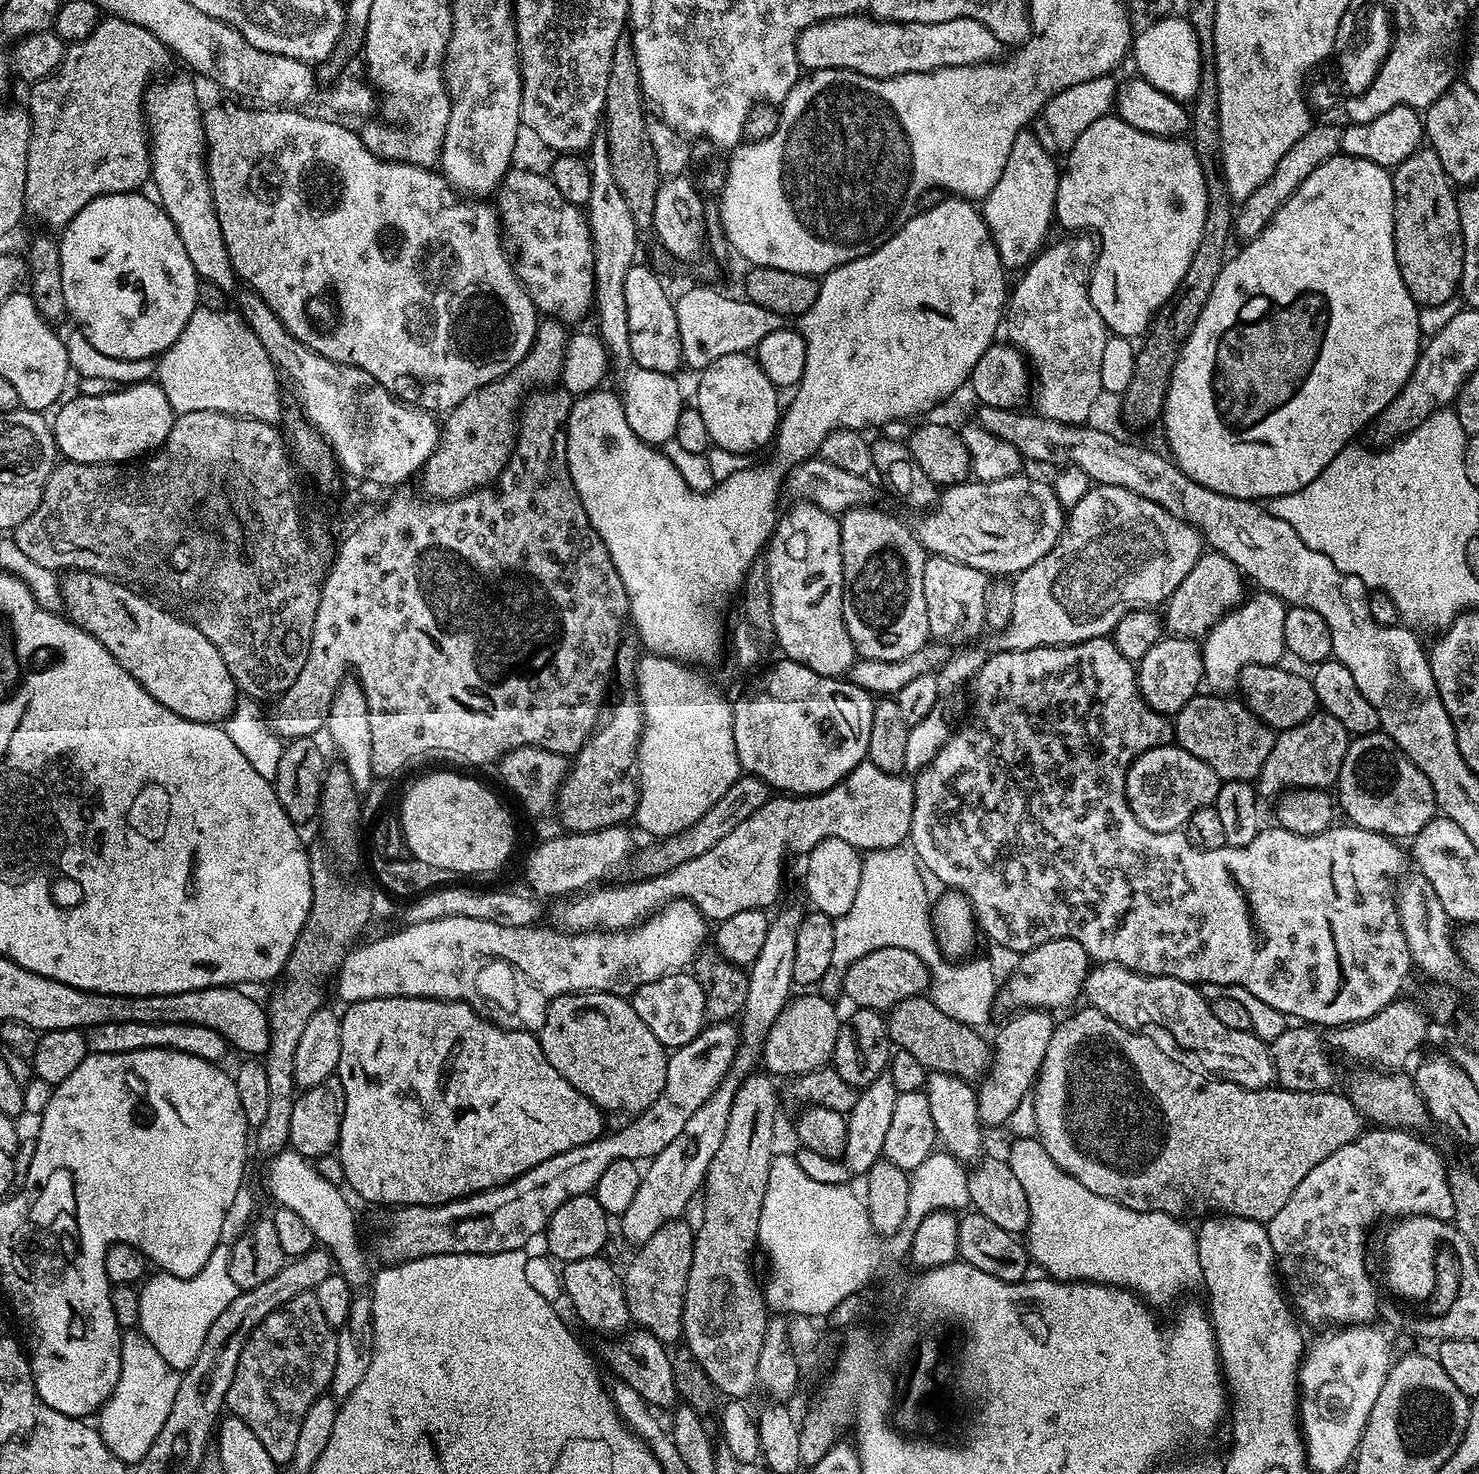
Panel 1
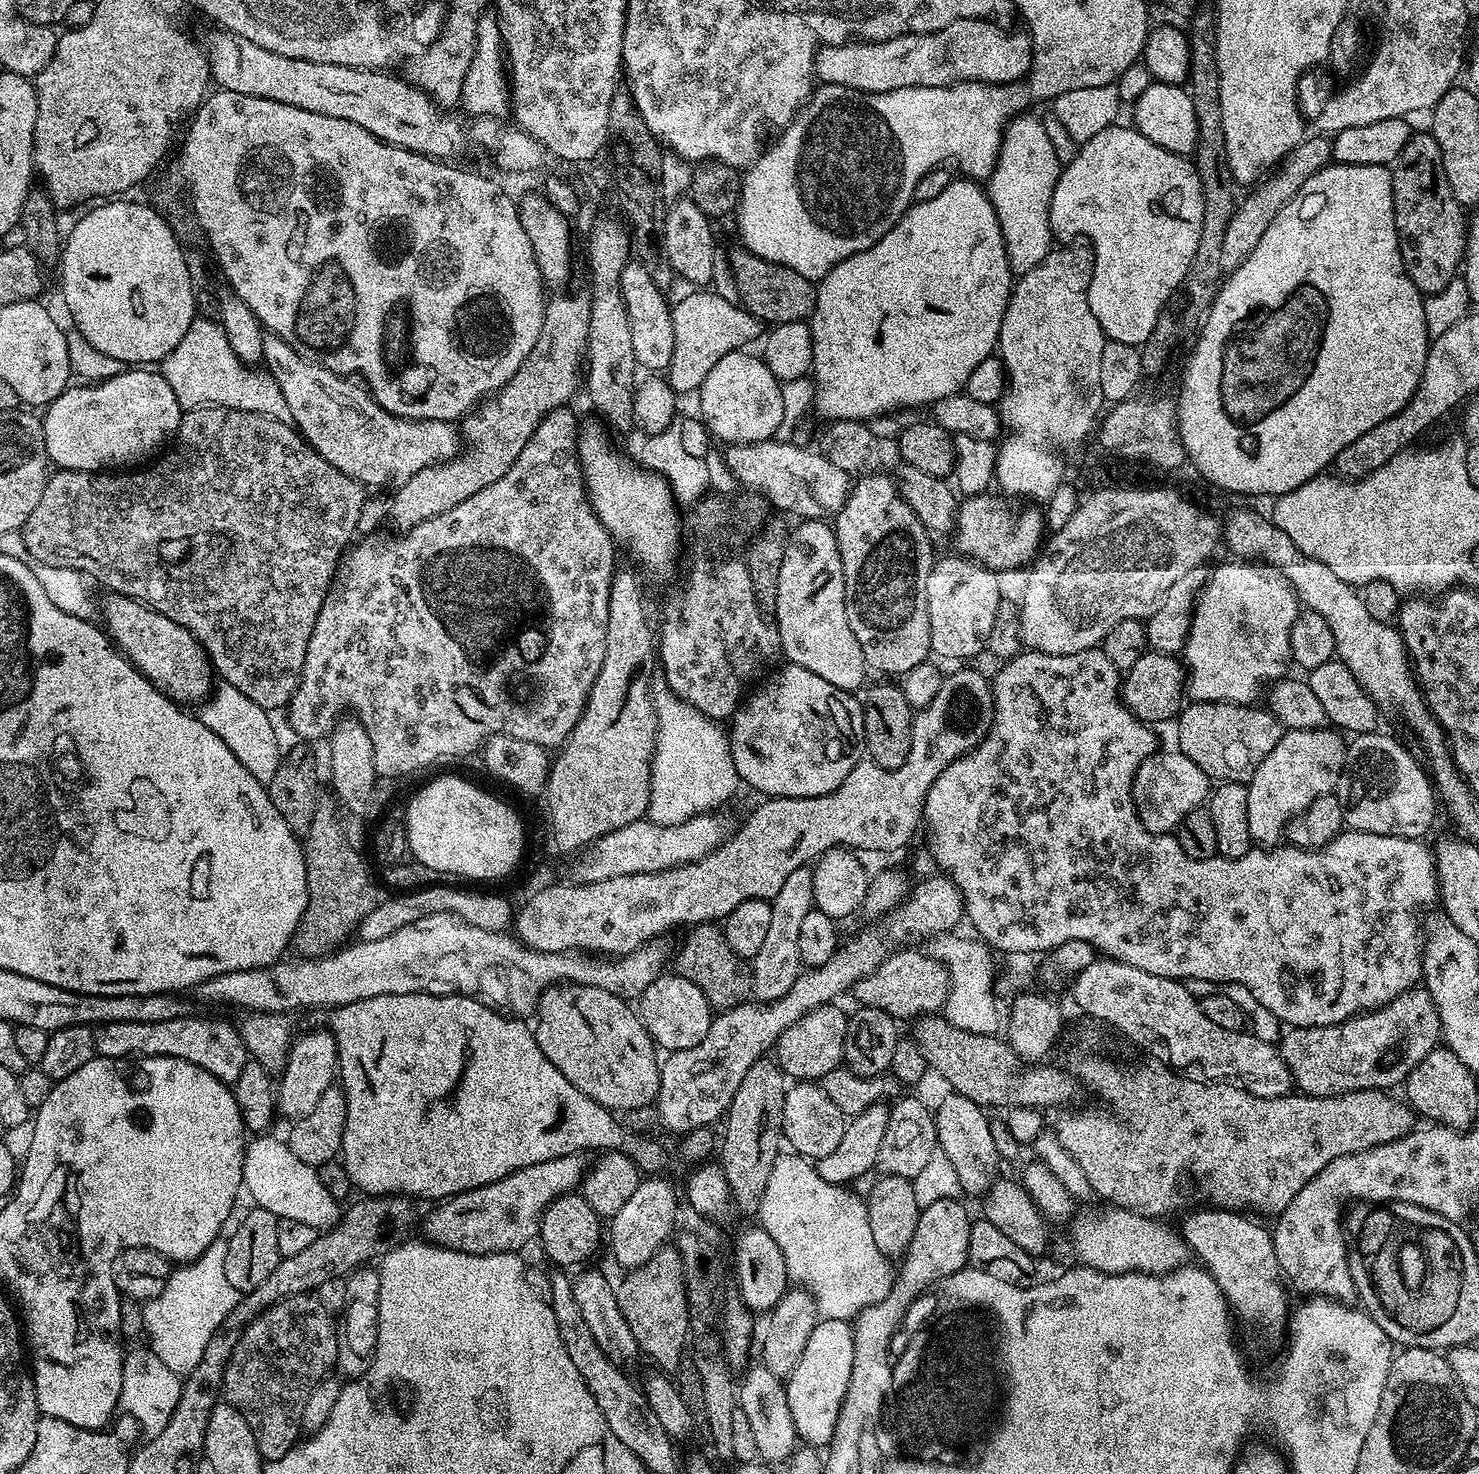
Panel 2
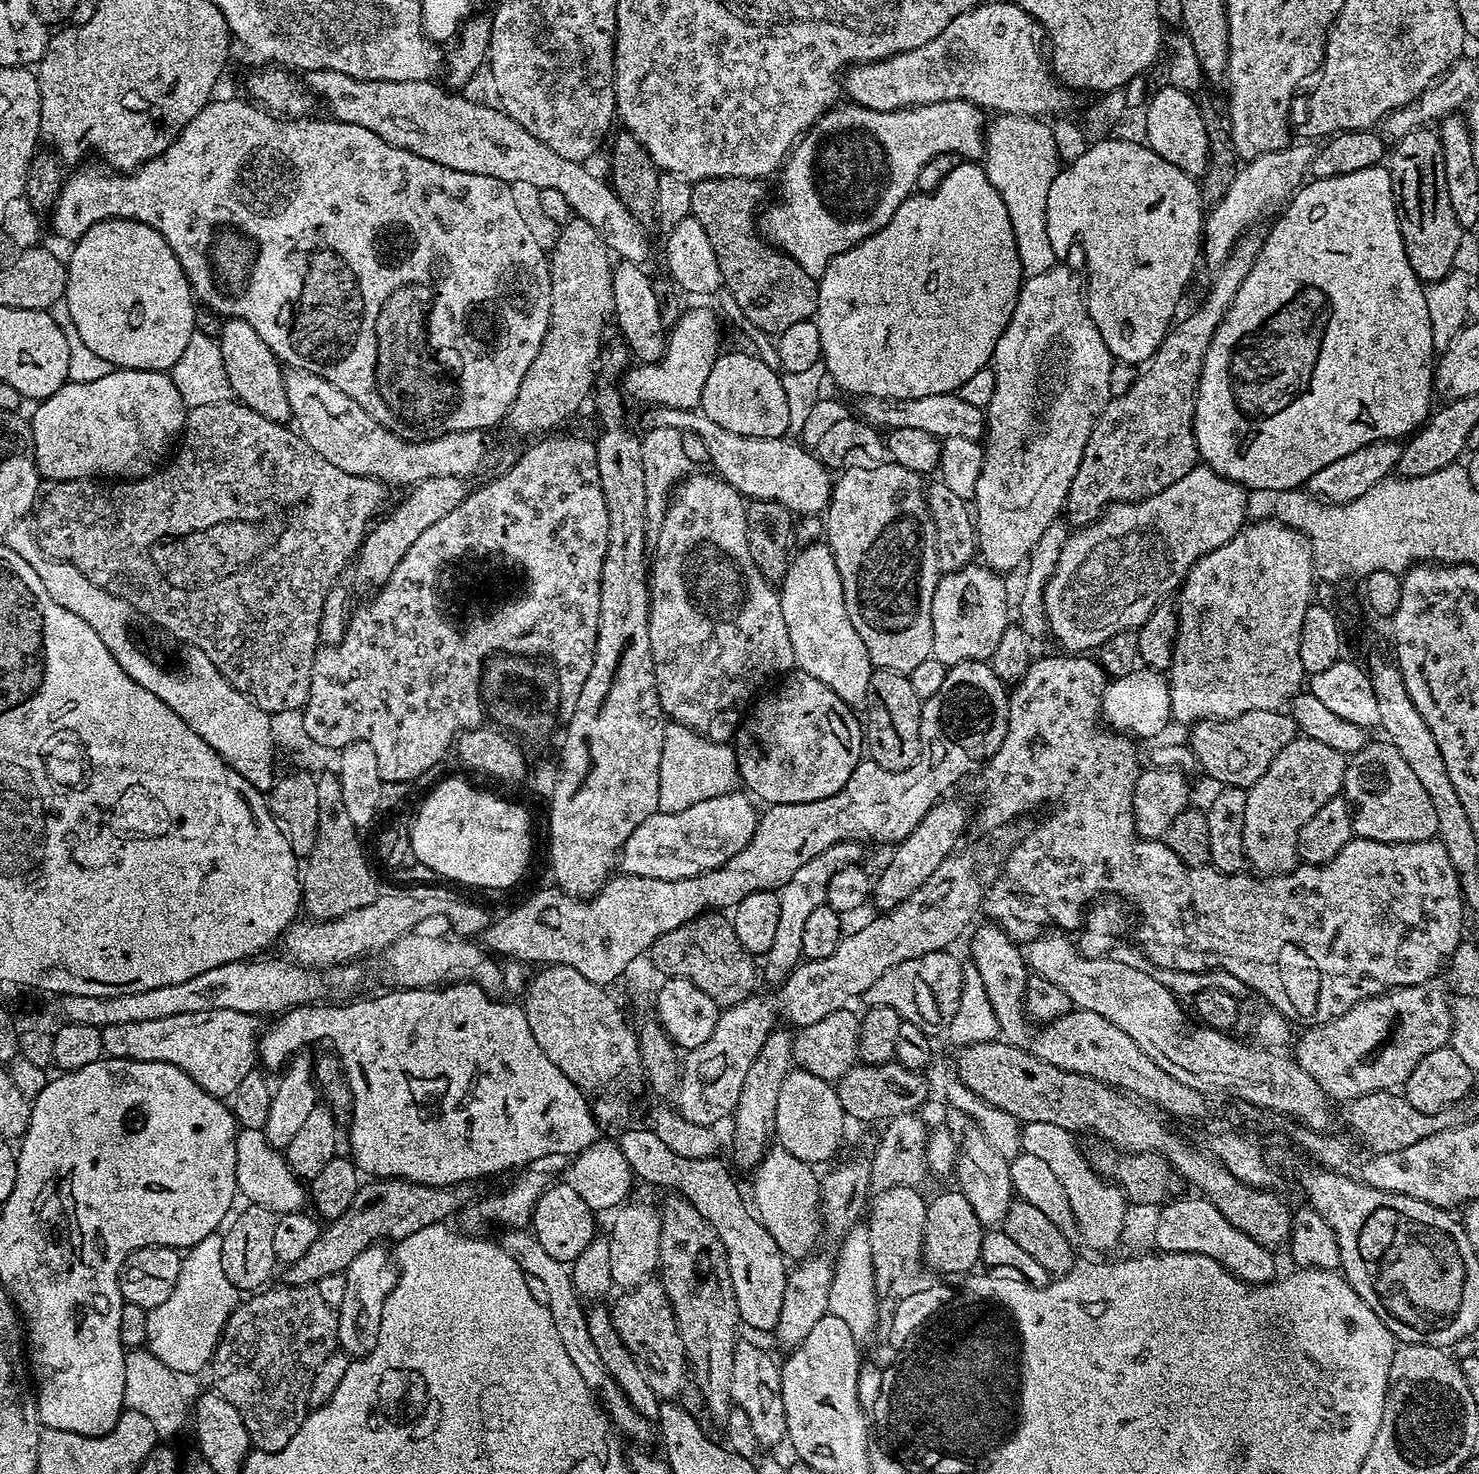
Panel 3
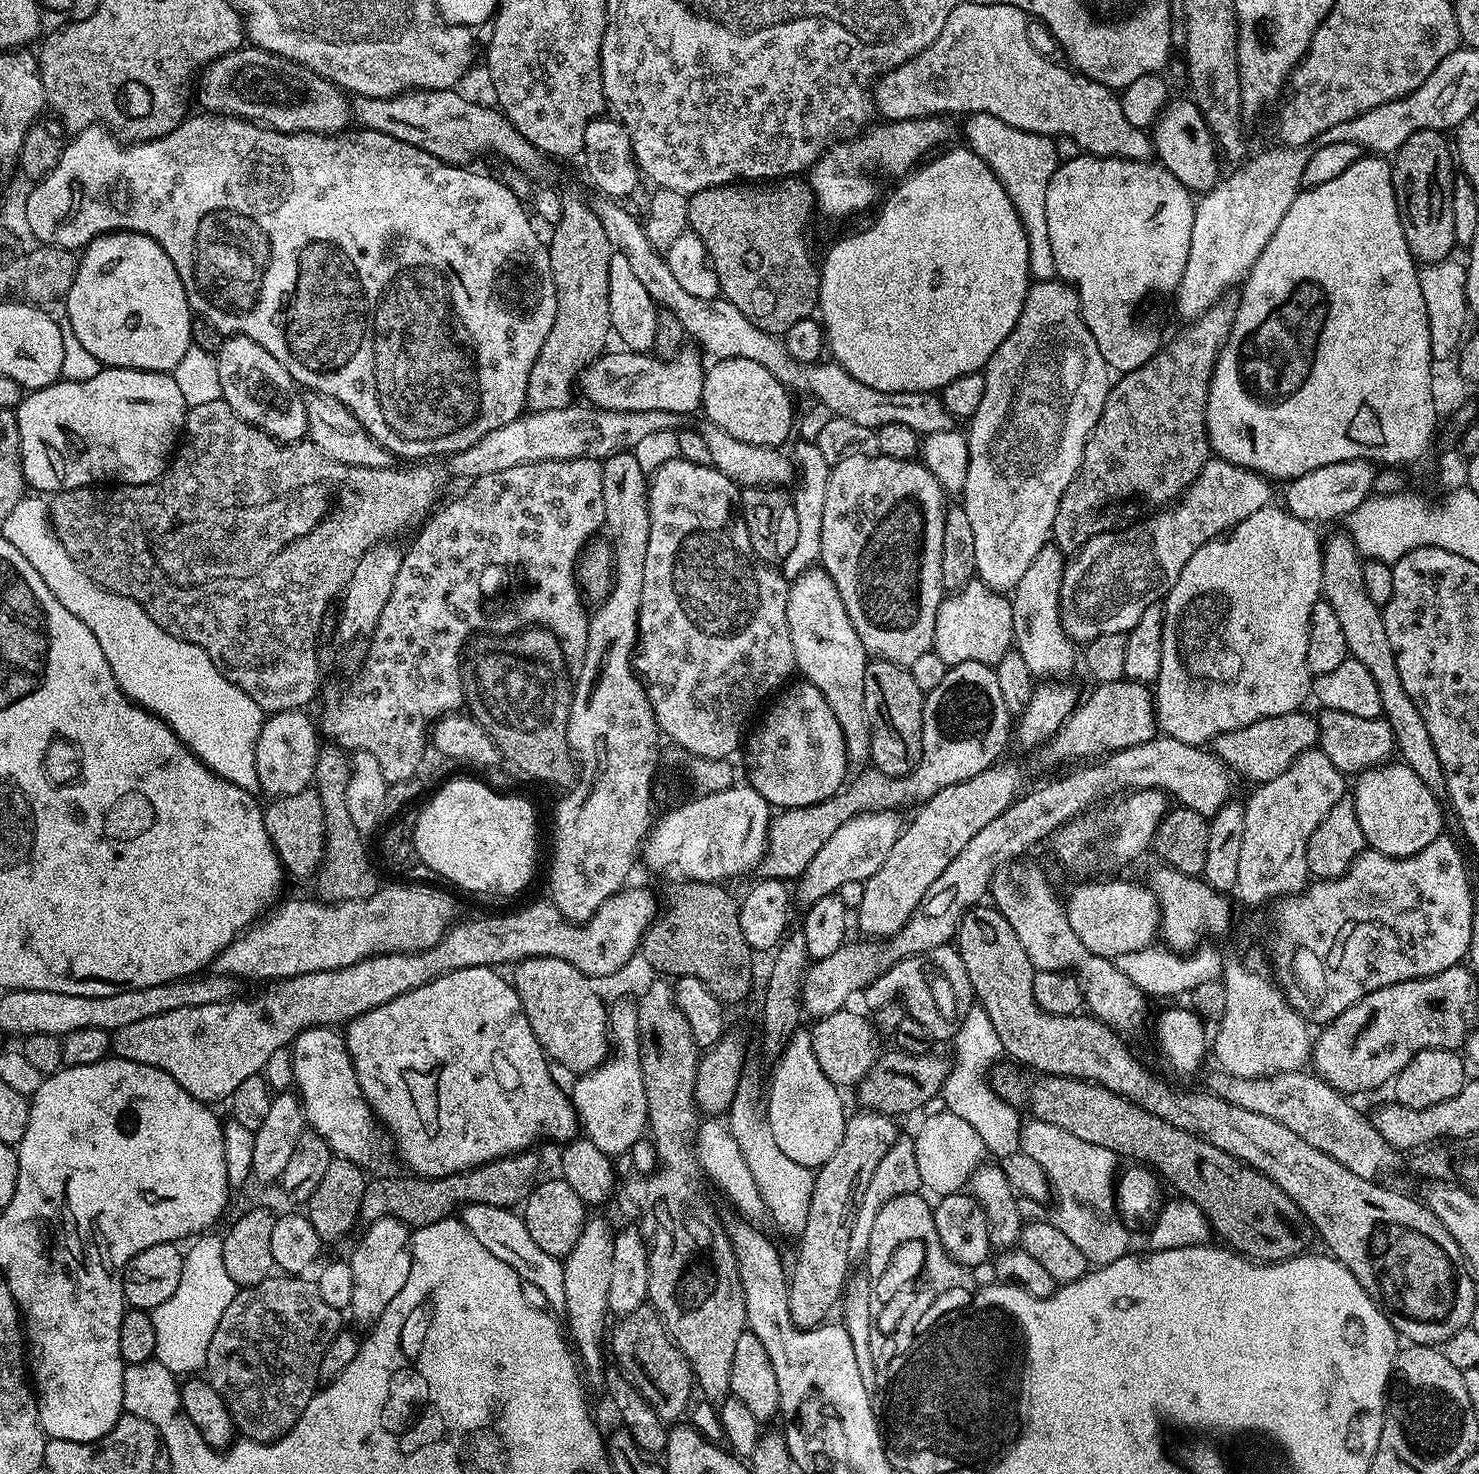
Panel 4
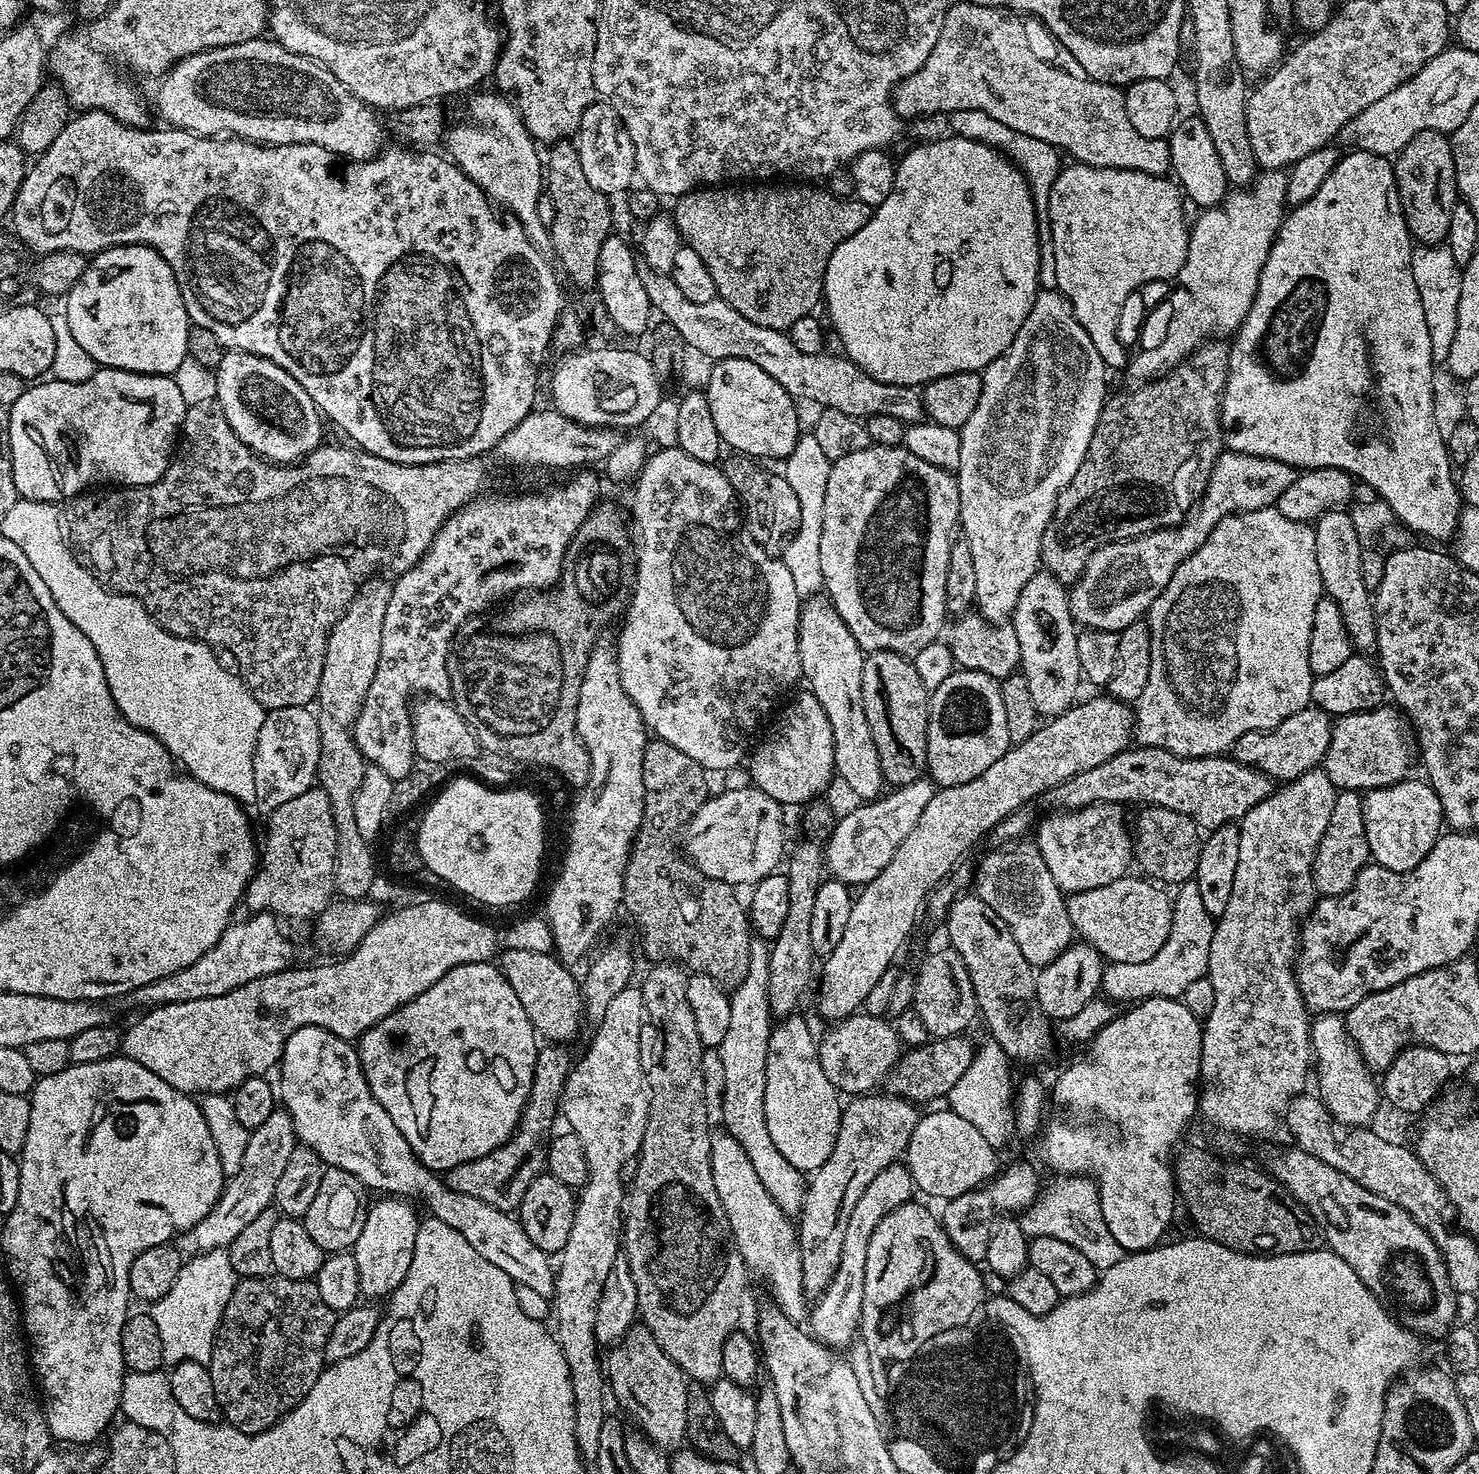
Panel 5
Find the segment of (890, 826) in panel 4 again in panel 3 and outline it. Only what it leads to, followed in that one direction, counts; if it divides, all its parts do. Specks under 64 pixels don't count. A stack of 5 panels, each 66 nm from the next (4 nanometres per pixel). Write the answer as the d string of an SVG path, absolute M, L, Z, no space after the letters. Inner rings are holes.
M843 840L840 844L830 846L822 854L810 858L810 862L795 872L778 890L778 926L774 933L774 942L771 943L766 953L768 965L762 968L762 980L771 986L779 986L784 983L786 977L792 973L792 969L801 963L804 951L802 950L802 926L806 926L806 918L818 905L825 903L825 892L828 883L835 872L844 865L855 865L860 859L859 843L851 840Z

